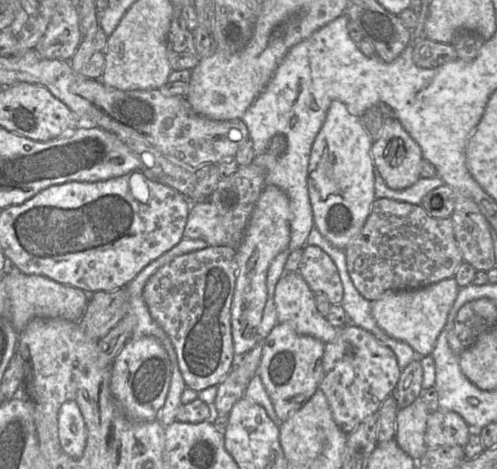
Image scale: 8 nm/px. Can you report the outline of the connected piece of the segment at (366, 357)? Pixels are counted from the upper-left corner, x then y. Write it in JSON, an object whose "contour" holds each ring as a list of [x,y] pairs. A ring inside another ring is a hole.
{"contour":[[[358,326],[340,327],[337,337],[326,343],[323,356],[324,378],[320,389],[327,397],[333,418],[340,429],[349,435],[367,417],[377,412],[383,401],[393,393],[401,375],[395,353],[379,342],[369,331]]]}

